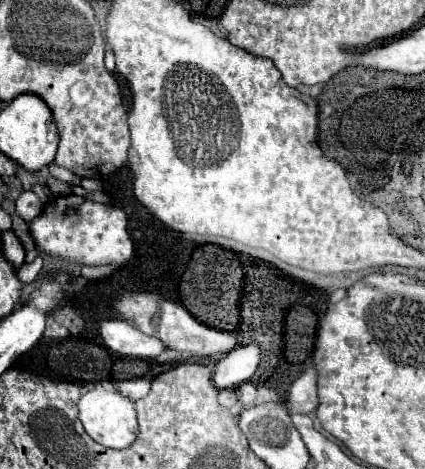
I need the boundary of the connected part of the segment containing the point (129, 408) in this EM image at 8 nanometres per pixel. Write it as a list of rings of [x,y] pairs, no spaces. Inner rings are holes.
[[[102,381],[92,391],[84,393],[80,403],[78,403],[78,409],[80,409],[78,417],[80,417],[86,433],[94,441],[102,443],[104,447],[124,449],[124,447],[130,447],[136,441],[138,415],[136,415],[134,401],[130,401],[128,397],[122,397],[122,393],[118,393],[114,389],[114,381]]]

